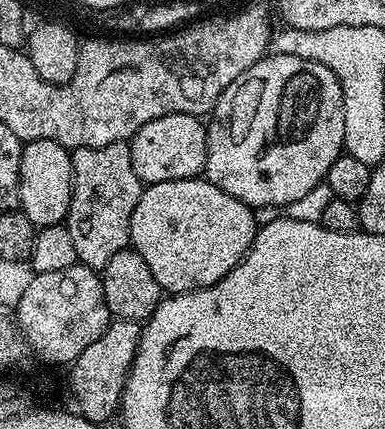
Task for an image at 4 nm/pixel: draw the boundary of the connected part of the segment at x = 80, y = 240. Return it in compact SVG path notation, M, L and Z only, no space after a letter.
M123 141L71 150L72 198L66 224L77 262L97 271L103 271L118 251L130 245L130 219L142 192L142 182L130 159L131 150L131 144Z

